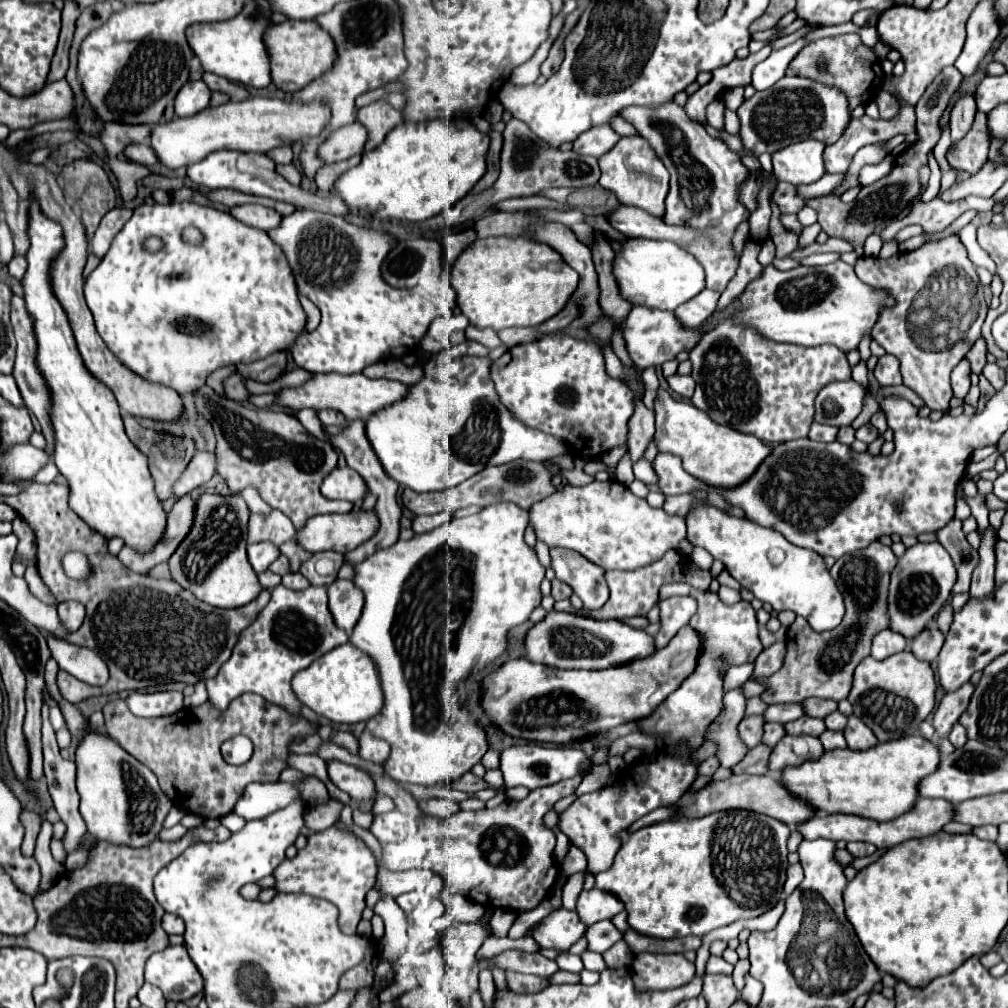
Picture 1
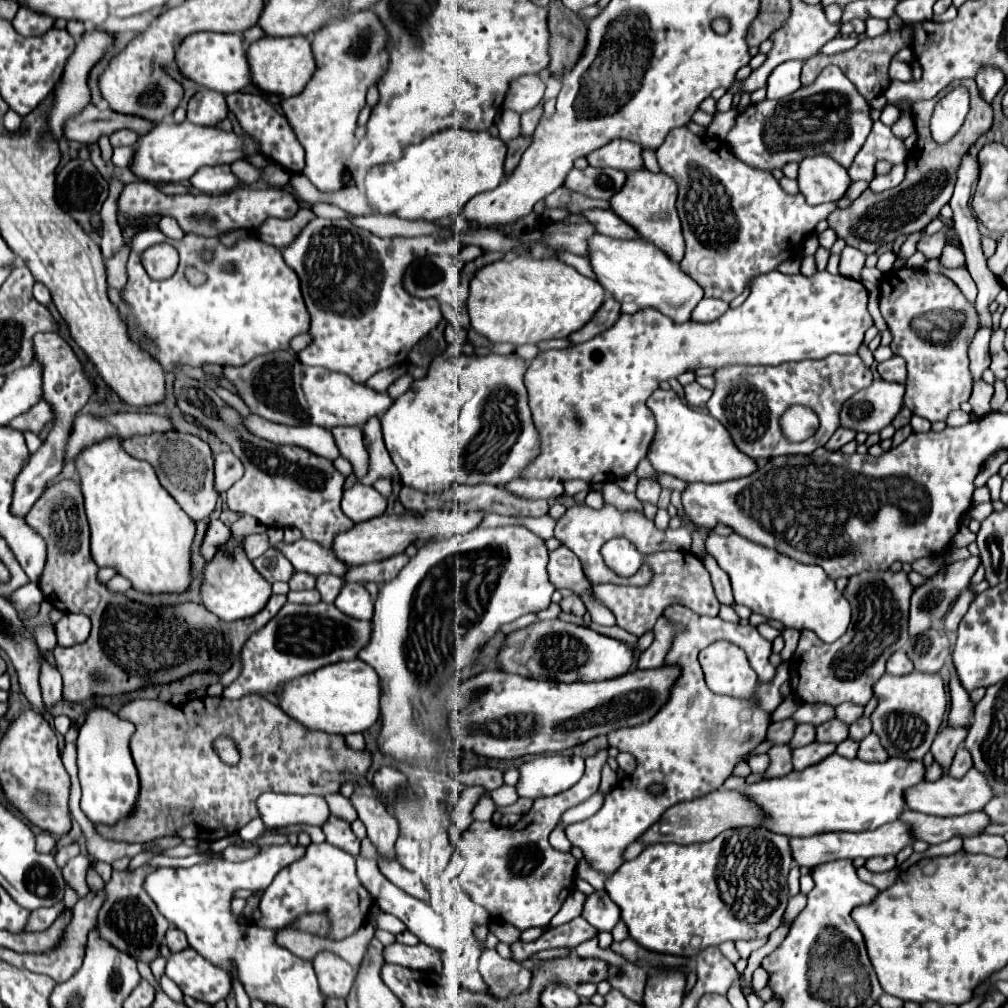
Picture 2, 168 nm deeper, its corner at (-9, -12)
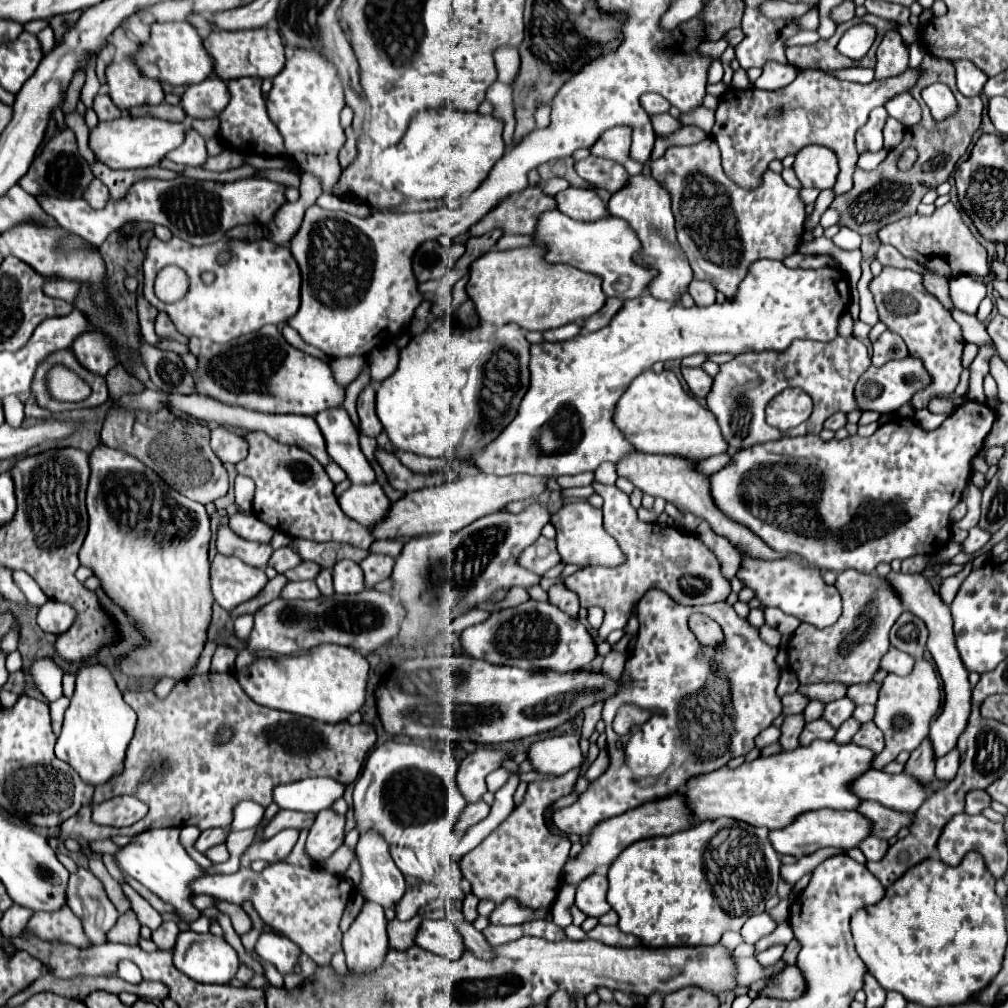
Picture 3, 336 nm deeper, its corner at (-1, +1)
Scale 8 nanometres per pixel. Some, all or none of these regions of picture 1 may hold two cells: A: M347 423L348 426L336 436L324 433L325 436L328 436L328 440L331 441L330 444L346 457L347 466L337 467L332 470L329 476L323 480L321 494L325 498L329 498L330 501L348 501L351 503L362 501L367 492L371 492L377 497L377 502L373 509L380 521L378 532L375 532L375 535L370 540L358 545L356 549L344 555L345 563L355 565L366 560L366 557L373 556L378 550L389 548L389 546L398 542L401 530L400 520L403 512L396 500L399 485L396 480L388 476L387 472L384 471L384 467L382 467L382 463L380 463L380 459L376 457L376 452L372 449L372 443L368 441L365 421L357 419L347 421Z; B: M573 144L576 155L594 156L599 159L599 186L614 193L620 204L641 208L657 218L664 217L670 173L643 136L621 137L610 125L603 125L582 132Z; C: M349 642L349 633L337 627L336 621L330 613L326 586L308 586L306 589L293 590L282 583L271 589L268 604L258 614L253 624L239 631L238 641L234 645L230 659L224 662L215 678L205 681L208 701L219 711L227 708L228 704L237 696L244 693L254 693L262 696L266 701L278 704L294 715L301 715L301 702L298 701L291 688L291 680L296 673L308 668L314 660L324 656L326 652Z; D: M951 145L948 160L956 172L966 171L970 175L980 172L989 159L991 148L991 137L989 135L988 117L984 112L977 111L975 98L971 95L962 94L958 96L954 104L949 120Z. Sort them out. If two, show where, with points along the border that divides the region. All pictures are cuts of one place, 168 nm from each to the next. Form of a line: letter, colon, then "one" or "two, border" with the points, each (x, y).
A: two, border (347, 464), (363, 479), (369, 491)
B: two, border (621, 137), (614, 147), (598, 158)
C: one
D: two, border (977, 111), (967, 134), (952, 146)

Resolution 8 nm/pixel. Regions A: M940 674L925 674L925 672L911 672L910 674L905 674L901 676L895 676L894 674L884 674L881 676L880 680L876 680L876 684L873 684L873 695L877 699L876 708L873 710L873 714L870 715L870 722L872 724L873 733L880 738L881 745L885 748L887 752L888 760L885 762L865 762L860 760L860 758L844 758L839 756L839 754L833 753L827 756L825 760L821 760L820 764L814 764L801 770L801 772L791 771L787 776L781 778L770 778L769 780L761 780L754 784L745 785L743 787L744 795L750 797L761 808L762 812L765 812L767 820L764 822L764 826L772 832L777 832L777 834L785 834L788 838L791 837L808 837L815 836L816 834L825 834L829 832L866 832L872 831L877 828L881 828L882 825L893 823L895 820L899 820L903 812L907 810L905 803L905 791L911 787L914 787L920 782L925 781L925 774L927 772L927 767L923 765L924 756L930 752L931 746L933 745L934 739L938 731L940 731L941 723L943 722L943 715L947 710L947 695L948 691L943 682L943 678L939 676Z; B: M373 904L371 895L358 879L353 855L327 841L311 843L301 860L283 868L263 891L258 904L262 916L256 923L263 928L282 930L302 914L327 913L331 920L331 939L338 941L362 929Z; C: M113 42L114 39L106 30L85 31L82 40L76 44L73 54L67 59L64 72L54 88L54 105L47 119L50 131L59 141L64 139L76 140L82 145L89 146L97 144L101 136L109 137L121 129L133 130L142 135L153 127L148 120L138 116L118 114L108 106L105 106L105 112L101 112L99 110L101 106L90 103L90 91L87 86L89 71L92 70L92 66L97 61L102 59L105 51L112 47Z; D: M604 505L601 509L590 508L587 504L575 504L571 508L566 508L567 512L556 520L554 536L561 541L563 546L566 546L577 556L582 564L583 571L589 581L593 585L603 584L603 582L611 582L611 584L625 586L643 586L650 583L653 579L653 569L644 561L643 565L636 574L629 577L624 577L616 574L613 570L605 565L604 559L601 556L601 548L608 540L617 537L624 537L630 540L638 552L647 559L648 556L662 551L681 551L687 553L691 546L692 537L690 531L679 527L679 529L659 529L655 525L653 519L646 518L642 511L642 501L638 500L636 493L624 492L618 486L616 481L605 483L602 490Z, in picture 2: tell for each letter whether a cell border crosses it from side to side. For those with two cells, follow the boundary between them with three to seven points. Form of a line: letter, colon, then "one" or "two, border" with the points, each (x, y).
A: two, border (890, 757), (897, 756), (921, 760)
B: one
C: two, border (89, 103), (72, 115), (61, 127), (63, 139)
D: two, border (604, 501), (624, 511), (641, 511)

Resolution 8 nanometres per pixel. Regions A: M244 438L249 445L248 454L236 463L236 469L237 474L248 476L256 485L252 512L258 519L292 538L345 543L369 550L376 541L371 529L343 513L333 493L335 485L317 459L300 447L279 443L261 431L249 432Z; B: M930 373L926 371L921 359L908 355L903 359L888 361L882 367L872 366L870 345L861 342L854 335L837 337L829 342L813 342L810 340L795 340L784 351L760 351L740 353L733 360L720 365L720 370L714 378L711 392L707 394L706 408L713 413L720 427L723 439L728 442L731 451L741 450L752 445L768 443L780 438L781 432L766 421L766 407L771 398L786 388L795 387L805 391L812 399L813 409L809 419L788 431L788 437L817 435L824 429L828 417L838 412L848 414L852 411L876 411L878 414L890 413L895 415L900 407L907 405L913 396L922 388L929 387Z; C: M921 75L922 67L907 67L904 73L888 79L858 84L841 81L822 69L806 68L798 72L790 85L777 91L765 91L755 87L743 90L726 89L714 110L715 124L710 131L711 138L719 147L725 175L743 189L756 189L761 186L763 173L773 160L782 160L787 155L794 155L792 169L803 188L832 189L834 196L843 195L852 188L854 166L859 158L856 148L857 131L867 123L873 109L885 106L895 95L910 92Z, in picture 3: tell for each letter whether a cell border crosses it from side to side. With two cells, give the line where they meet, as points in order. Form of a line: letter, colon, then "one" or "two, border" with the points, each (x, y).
A: one
B: two, border (871, 366), (860, 376), (853, 387), (854, 399), (860, 409)
C: two, border (795, 155), (803, 146), (814, 143), (831, 150), (837, 158), (839, 169), (832, 188)

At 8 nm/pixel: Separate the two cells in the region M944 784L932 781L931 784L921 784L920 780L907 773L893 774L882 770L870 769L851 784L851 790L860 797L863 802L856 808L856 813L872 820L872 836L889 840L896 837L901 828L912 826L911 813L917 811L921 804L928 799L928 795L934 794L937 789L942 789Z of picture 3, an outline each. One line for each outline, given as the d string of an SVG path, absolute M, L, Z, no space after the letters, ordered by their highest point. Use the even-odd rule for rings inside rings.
M870 769L852 782L851 790L863 801L876 801L883 807L893 808L893 811L912 813L928 799L928 795L943 786L936 780L931 784L921 784L920 780L904 772L891 775Z
M863 801L856 813L872 820L872 836L889 840L896 837L901 828L912 826L911 813L893 811L893 808L881 806L876 801Z

